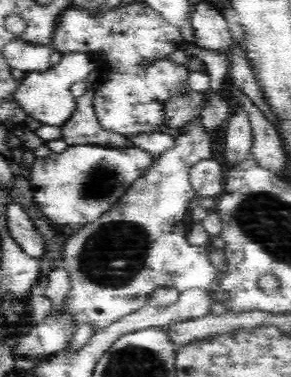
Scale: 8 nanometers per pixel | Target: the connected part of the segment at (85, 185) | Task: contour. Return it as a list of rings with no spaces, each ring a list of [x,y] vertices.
[[[129,141],[125,149],[110,145],[69,145],[62,154],[51,152],[48,158],[34,160],[29,180],[33,200],[52,224],[84,226],[110,210],[156,158]]]

